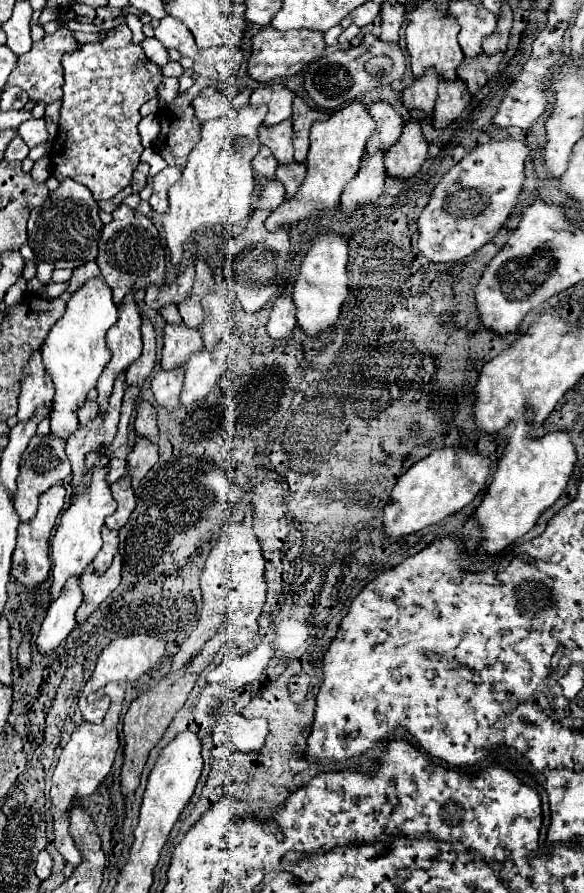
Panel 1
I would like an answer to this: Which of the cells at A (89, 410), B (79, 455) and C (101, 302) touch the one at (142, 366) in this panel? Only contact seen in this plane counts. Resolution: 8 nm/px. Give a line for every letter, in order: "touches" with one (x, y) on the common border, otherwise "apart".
A: apart
B: touches (125, 379)
C: apart

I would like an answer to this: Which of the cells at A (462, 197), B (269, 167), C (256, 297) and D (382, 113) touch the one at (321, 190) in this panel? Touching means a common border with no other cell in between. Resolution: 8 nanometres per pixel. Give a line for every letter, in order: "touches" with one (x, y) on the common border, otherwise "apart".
A: apart
B: apart
C: touches (268, 214)
D: touches (372, 130)

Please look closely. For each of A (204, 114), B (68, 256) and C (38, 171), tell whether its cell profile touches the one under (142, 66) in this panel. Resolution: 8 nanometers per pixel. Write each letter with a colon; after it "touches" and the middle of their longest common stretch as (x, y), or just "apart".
A: apart
B: touches (83, 184)
C: touches (50, 165)

